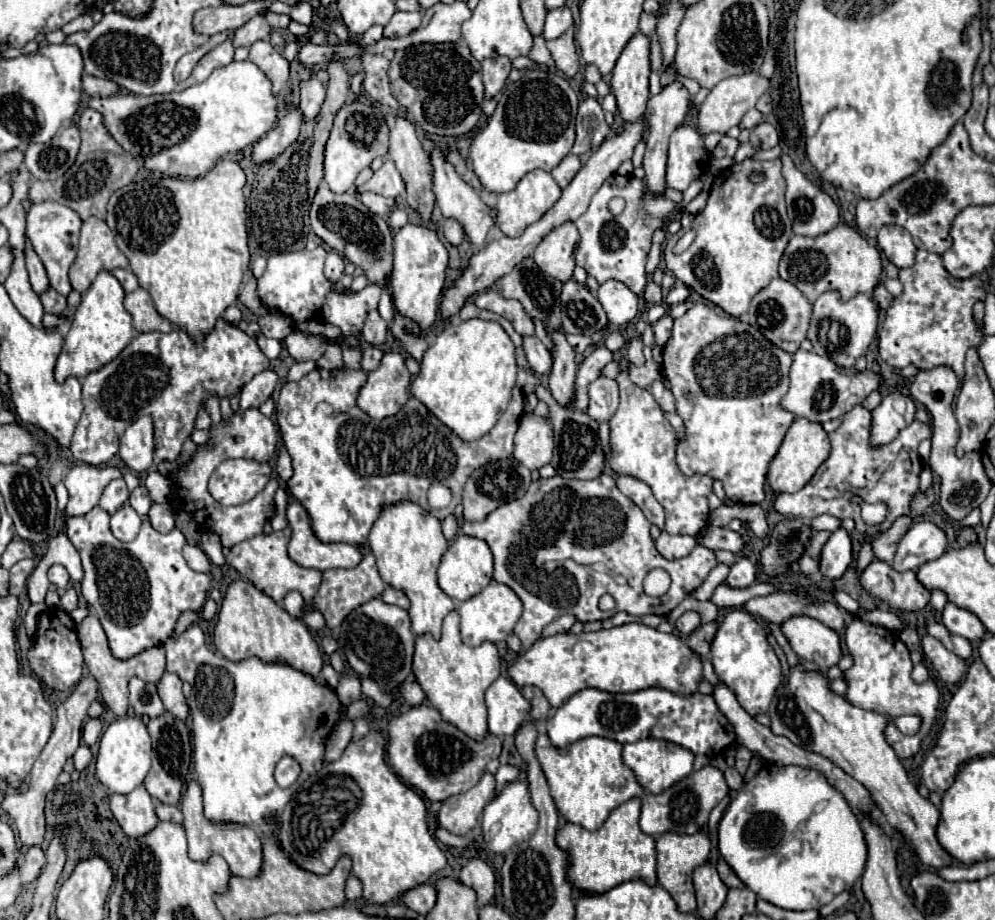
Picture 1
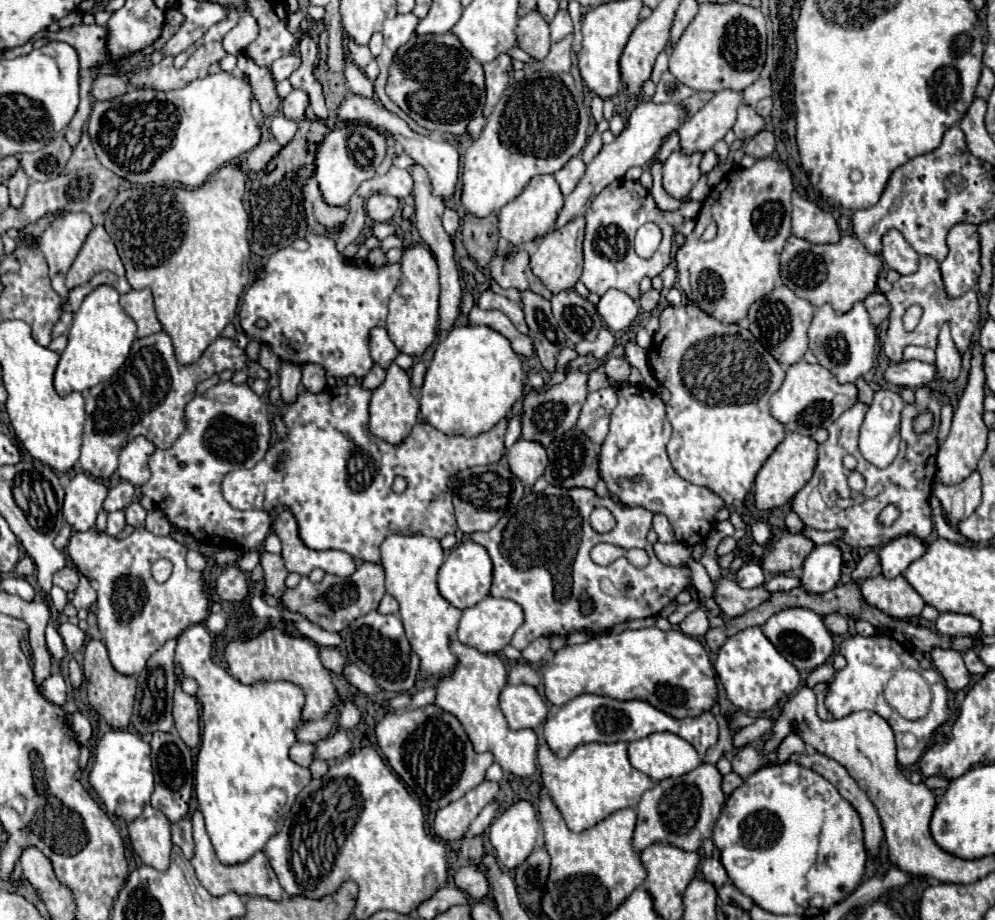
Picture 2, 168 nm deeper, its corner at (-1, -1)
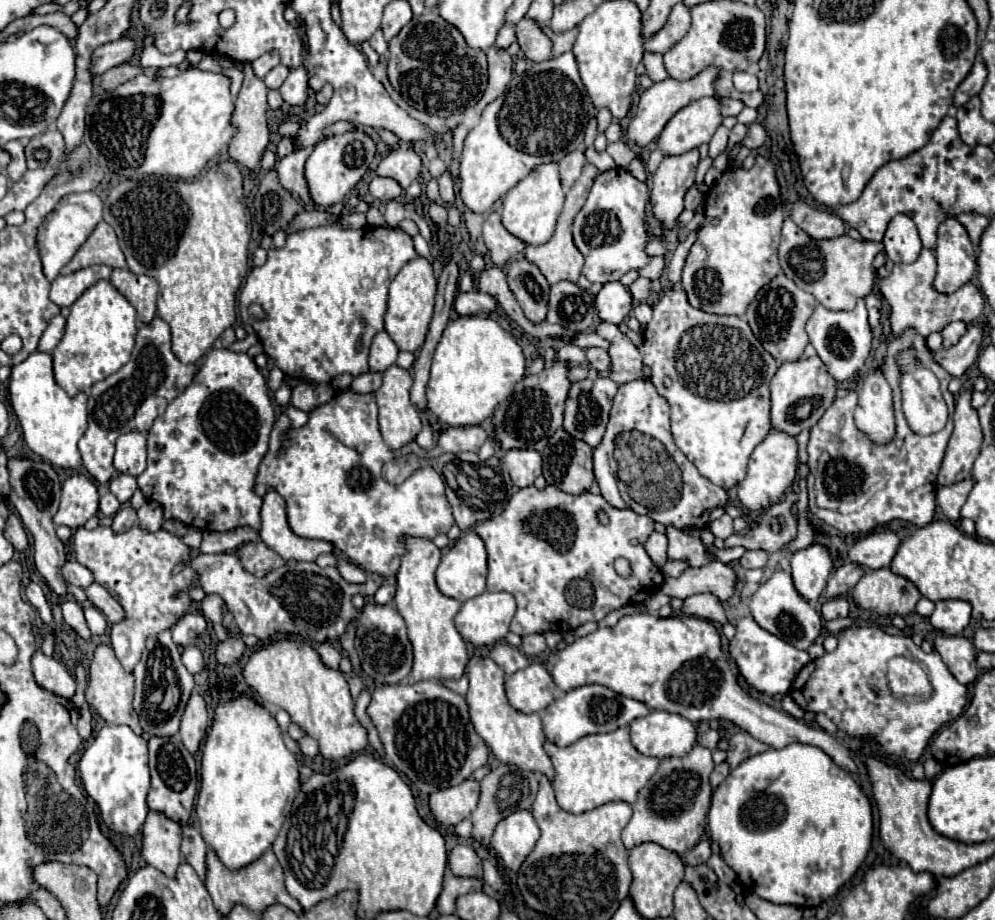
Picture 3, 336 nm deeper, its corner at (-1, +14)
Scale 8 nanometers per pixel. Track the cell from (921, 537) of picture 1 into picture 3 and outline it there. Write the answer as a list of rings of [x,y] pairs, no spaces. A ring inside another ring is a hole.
[[[882,531],[872,533],[864,539],[860,539],[850,549],[850,561],[860,563],[868,569],[882,569],[888,567],[902,543],[902,537],[894,531]]]

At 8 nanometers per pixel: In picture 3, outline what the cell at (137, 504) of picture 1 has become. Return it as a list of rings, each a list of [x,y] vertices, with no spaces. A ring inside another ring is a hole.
[[[126,503],[126,505],[114,515],[112,529],[118,529],[118,531],[122,531],[122,529],[130,529],[130,525],[138,523],[138,515],[136,515],[136,513],[138,513],[138,511]]]

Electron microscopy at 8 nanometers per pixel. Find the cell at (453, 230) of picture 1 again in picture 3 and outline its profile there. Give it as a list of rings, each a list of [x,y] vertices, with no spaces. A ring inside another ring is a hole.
[[[444,173],[444,175],[438,179],[438,185],[440,185],[440,197],[442,197],[442,201],[446,203],[446,207],[454,205],[456,195],[454,195],[454,183],[452,183],[450,175]]]

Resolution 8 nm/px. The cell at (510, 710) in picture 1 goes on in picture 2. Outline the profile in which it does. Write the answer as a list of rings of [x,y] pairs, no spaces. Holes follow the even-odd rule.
[[[530,684],[504,686],[500,692],[500,710],[504,712],[512,730],[536,728],[548,714],[548,706],[538,688]]]

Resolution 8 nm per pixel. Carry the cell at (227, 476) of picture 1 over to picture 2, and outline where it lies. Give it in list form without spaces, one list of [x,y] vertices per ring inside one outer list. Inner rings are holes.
[[[360,384],[342,386],[342,396],[336,400],[330,392],[310,394],[302,390],[294,404],[284,406],[284,424],[286,424],[286,438],[276,440],[270,446],[264,460],[258,462],[252,470],[234,470],[222,482],[224,498],[238,510],[266,510],[272,512],[276,506],[286,506],[300,530],[300,540],[312,550],[342,550],[356,560],[380,564],[380,544],[390,534],[424,534],[436,540],[442,540],[446,534],[456,532],[456,518],[450,500],[444,500],[444,482],[450,474],[466,470],[478,464],[496,464],[504,456],[504,434],[506,434],[506,420],[500,420],[490,432],[484,432],[476,438],[464,436],[446,436],[432,428],[430,424],[422,422],[416,424],[408,440],[400,446],[390,446],[388,442],[376,438],[368,430],[368,402],[370,392],[364,390]],[[280,454],[286,454],[284,466],[274,470],[274,462]],[[394,476],[406,476],[408,488],[402,494],[392,492]]]

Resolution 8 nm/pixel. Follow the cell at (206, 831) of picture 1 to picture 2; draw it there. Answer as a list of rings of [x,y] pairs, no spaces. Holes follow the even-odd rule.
[[[194,812],[192,816],[192,826],[194,826],[194,842],[196,842],[196,854],[192,858],[192,866],[196,870],[196,876],[200,880],[200,884],[212,894],[212,896],[224,896],[226,892],[234,892],[242,898],[246,896],[266,896],[268,900],[282,900],[284,898],[284,890],[274,874],[274,870],[268,864],[268,858],[264,856],[264,852],[256,852],[248,862],[244,864],[234,864],[234,866],[224,866],[216,854],[214,848],[210,844],[210,838],[206,834],[204,828],[204,818],[200,812]]]

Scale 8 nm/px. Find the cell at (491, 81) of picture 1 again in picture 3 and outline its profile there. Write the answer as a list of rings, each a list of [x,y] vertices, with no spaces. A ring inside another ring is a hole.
[[[490,47],[486,51],[488,55],[488,87],[482,95],[482,99],[476,105],[476,111],[482,113],[482,109],[494,101],[496,97],[500,97],[512,77],[512,57],[508,55],[506,49],[498,49],[498,47]]]

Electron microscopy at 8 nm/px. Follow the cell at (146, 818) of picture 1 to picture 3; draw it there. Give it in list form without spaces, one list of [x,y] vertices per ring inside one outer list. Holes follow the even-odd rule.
[[[148,811],[142,827],[142,857],[174,877],[180,863],[180,825],[160,811]]]

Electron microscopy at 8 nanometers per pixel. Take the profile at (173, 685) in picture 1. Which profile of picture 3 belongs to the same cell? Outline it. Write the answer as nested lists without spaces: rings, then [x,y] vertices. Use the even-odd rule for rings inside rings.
[[[194,691],[186,703],[186,709],[182,713],[180,721],[180,737],[182,743],[190,753],[196,753],[200,747],[200,741],[206,735],[208,727],[208,713],[206,713],[206,703],[198,691]]]

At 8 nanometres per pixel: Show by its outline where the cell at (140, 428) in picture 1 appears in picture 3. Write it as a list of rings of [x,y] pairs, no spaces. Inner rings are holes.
[[[132,431],[116,441],[114,467],[120,473],[130,473],[138,477],[146,469],[146,433]]]

